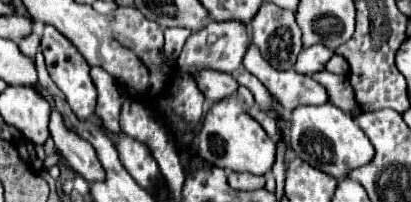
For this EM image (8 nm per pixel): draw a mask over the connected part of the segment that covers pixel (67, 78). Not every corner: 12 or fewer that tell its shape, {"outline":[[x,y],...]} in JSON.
{"outline":[[55,27],[41,49],[55,85],[83,121],[97,91],[89,65]]}

